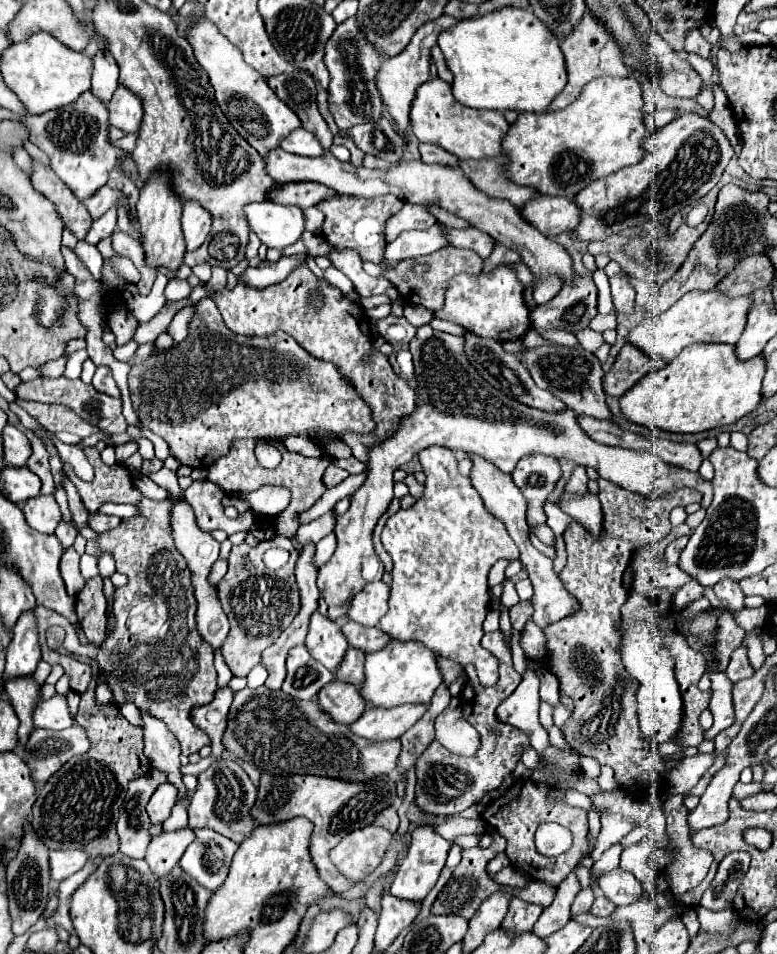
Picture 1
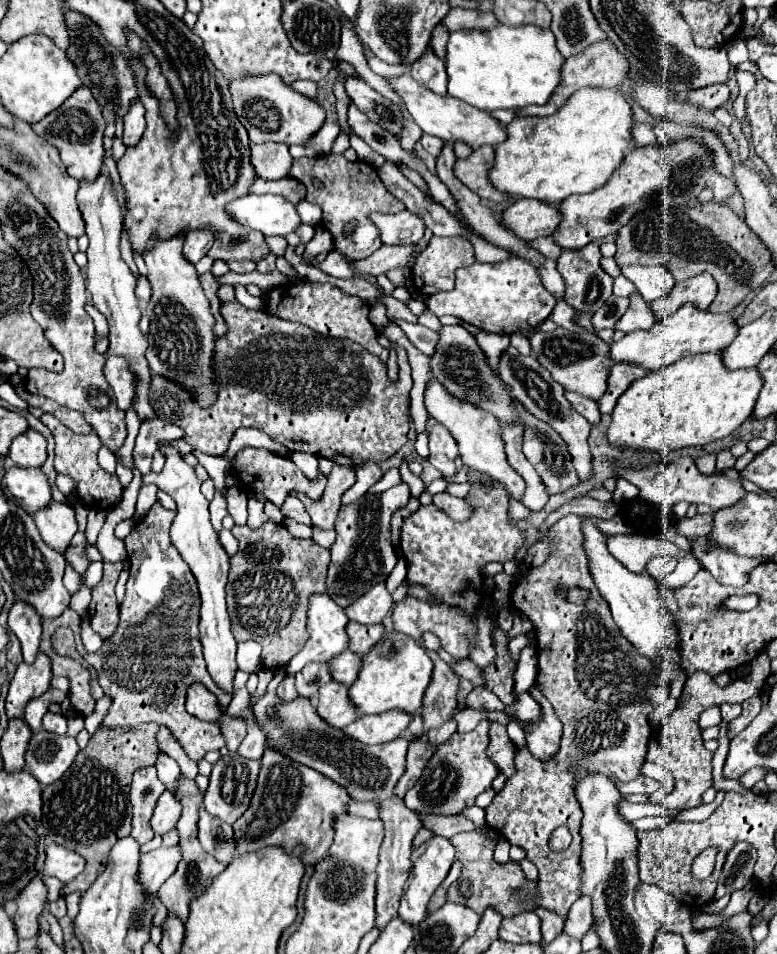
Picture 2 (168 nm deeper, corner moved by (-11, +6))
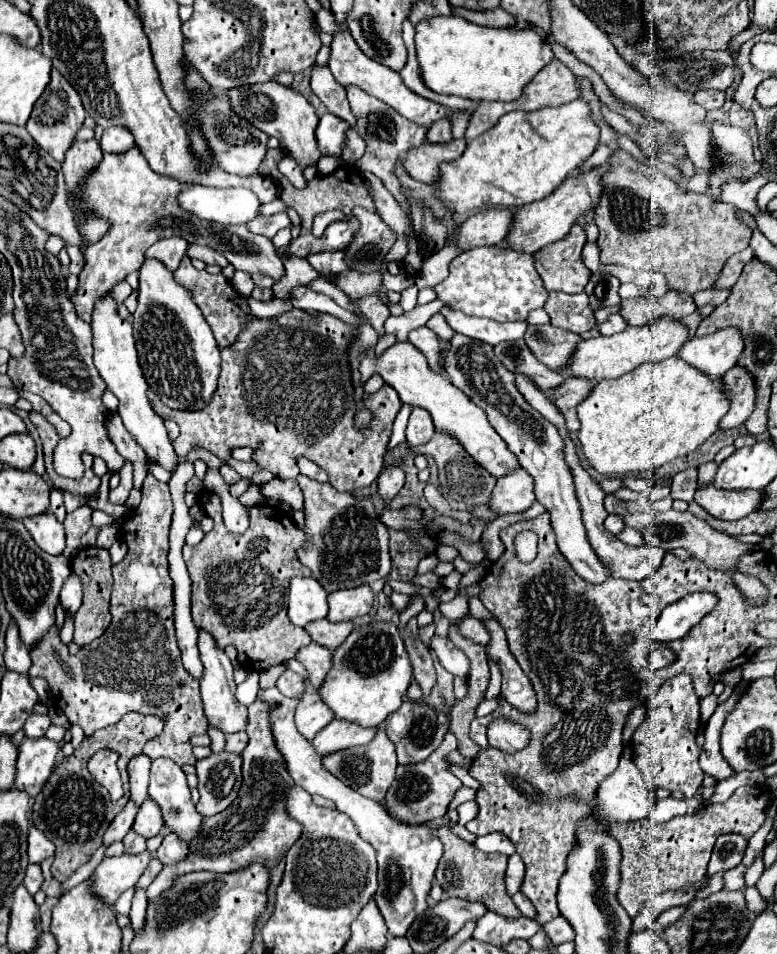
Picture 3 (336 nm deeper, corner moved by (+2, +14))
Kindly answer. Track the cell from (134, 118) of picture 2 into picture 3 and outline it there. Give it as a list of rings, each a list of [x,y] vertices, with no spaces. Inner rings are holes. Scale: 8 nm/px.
[[[113,126],[113,128],[107,128],[103,132],[103,138],[101,138],[101,148],[105,152],[125,152],[129,150],[131,146],[135,144],[135,138],[131,134],[131,130],[127,130],[125,126]]]

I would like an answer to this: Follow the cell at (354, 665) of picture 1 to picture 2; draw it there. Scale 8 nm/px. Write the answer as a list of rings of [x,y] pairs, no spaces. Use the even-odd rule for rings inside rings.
[[[346,650],[346,652],[334,656],[334,660],[328,662],[330,676],[332,676],[332,680],[336,680],[340,684],[350,686],[350,684],[354,684],[356,676],[358,676],[360,664],[362,664],[360,656],[354,654],[354,652],[350,652],[350,650]]]

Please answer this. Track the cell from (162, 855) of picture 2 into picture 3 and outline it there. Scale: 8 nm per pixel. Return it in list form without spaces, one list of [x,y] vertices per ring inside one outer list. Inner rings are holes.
[[[149,850],[141,854],[123,854],[113,858],[103,858],[103,862],[95,868],[91,880],[93,890],[107,902],[115,904],[115,900],[131,886],[137,884],[143,870],[149,866],[151,854]]]

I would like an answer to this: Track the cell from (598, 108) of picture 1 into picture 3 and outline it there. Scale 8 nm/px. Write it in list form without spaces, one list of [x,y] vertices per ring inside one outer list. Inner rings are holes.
[[[581,98],[533,112],[515,110],[501,116],[493,128],[473,138],[459,160],[441,164],[441,182],[437,186],[441,190],[443,204],[447,206],[447,202],[451,202],[453,212],[467,212],[473,208],[521,208],[529,202],[549,196],[549,192],[555,192],[569,174],[573,174],[585,164],[585,160],[595,152],[597,146],[599,126],[591,116],[589,104]]]

